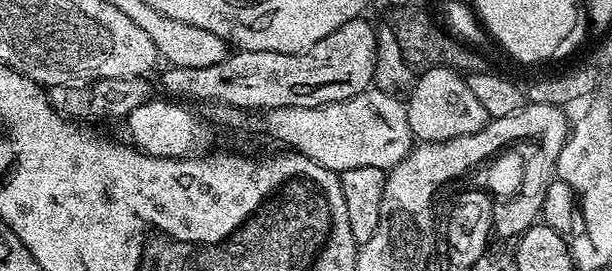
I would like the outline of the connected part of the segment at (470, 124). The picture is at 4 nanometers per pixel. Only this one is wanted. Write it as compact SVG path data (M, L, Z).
M433 68L418 75L416 86L405 98L409 128L419 142L444 142L457 136L481 132L489 121L485 107L469 88L466 77L458 70Z

